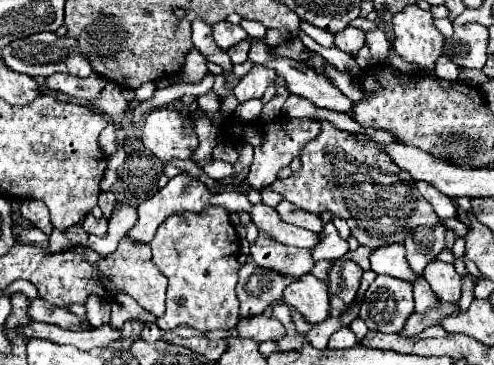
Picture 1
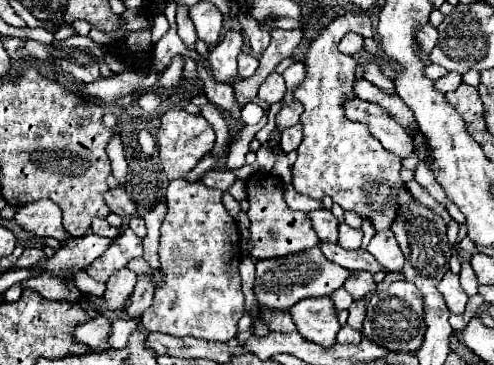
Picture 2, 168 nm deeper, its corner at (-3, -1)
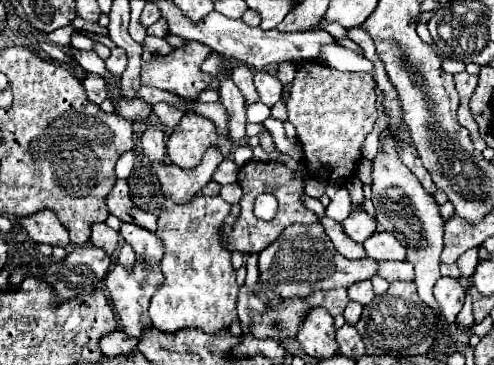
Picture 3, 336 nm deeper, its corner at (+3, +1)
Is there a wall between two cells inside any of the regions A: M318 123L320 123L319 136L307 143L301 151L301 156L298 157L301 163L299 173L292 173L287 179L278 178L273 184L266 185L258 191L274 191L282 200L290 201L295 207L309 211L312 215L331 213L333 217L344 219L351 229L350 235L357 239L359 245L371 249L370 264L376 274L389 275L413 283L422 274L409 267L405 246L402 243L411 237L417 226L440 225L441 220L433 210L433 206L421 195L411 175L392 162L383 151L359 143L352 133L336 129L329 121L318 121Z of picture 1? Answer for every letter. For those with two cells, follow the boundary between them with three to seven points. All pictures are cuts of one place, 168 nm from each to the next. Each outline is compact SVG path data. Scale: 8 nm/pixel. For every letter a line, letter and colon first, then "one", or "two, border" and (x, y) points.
A: two, border (401, 244), (387, 244), (371, 252)

